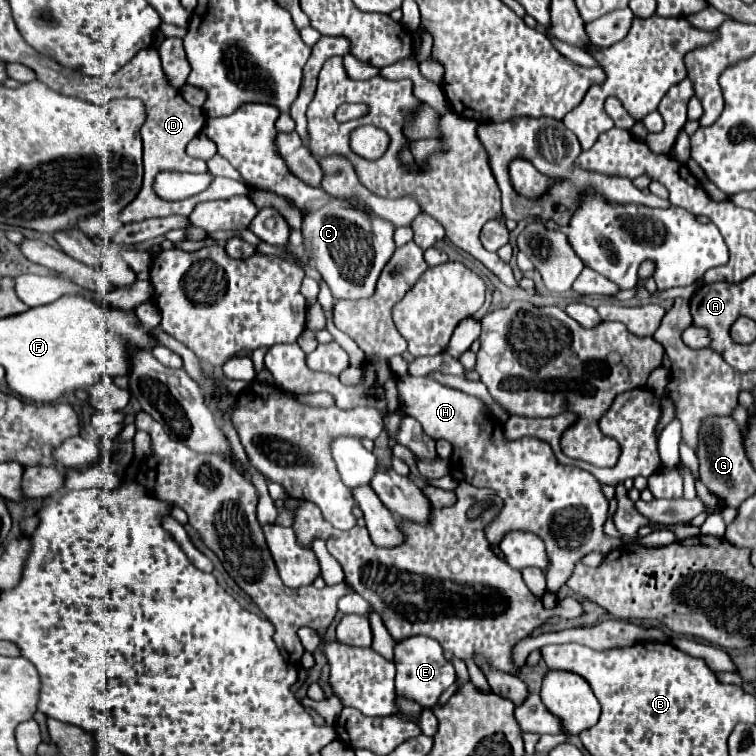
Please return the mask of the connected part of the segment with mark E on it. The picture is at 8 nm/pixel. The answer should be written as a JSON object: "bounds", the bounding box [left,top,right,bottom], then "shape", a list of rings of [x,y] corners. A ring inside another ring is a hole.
{"bounds":[393,635,455,709],"shape":[[[413,635],[397,641],[393,651],[393,663],[397,667],[397,677],[395,677],[397,695],[409,701],[415,701],[425,709],[431,709],[433,705],[437,705],[441,693],[455,683],[455,669],[445,659],[439,641],[425,635]]]}

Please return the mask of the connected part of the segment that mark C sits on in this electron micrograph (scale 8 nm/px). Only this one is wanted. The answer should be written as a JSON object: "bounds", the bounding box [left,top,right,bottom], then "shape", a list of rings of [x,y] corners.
{"bounds":[203,103,395,301],"shape":[[[243,103],[229,117],[207,119],[203,133],[217,145],[217,153],[225,157],[247,181],[251,189],[269,189],[291,199],[305,217],[303,245],[313,265],[325,279],[335,301],[369,299],[375,293],[379,273],[395,251],[395,227],[377,215],[355,211],[345,201],[331,197],[323,189],[315,189],[289,173],[275,147],[275,119],[279,109],[265,103]]]}

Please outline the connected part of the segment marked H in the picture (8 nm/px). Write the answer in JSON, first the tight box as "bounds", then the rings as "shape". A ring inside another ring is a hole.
{"bounds":[397,377,619,593],"shape":[[[401,377],[397,389],[401,411],[415,417],[427,435],[447,439],[453,446],[451,477],[475,487],[487,487],[505,501],[501,513],[485,527],[489,543],[497,547],[501,537],[513,529],[525,529],[543,539],[549,561],[545,569],[547,591],[557,593],[583,555],[591,551],[607,553],[619,545],[617,539],[609,539],[603,533],[609,501],[591,473],[561,465],[551,447],[537,437],[525,435],[507,441],[503,425],[485,413],[485,403],[475,395],[441,385],[431,377]]]}

